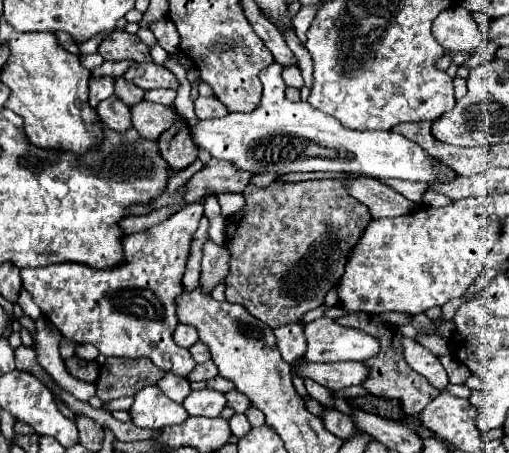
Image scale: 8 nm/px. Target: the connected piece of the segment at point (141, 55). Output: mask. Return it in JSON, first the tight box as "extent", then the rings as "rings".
{"extent":[97,29,151,63],"rings":[[[119,29],[109,33],[101,41],[97,53],[103,59],[111,59],[111,61],[123,61],[123,59],[133,59],[137,63],[151,61],[147,45],[137,35],[131,35],[127,31],[119,31]]]}

